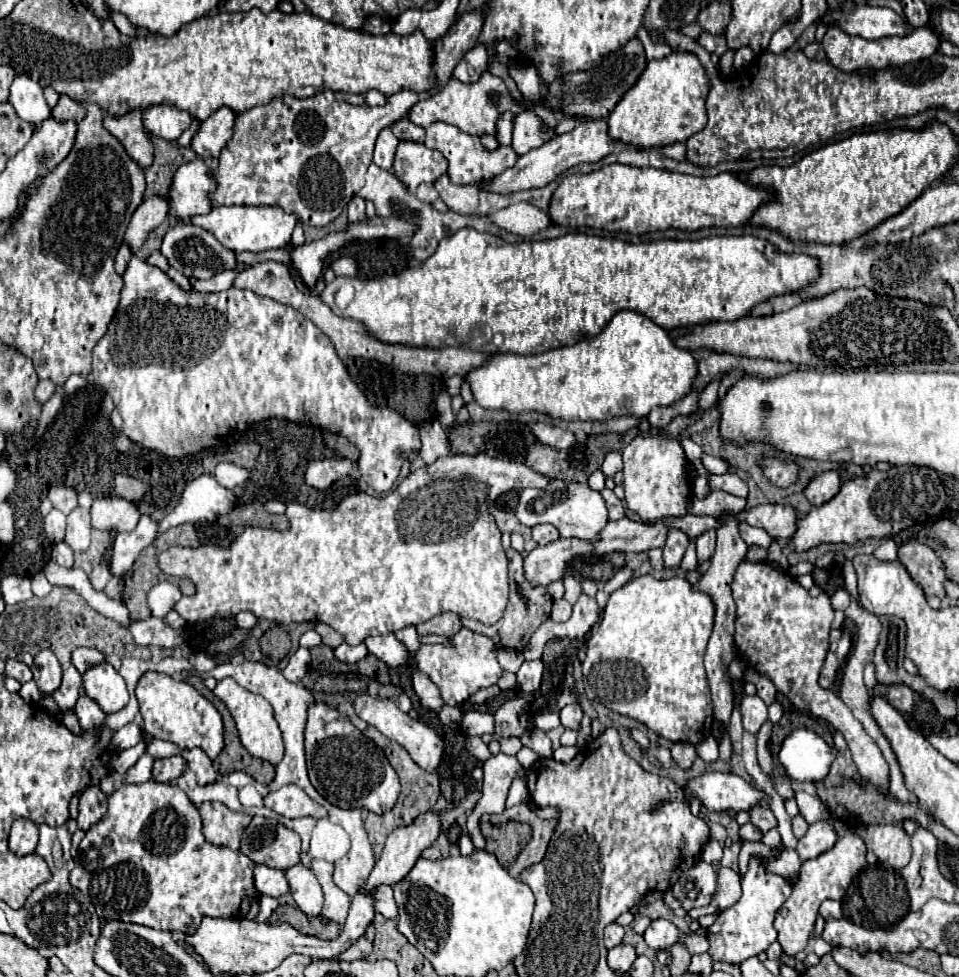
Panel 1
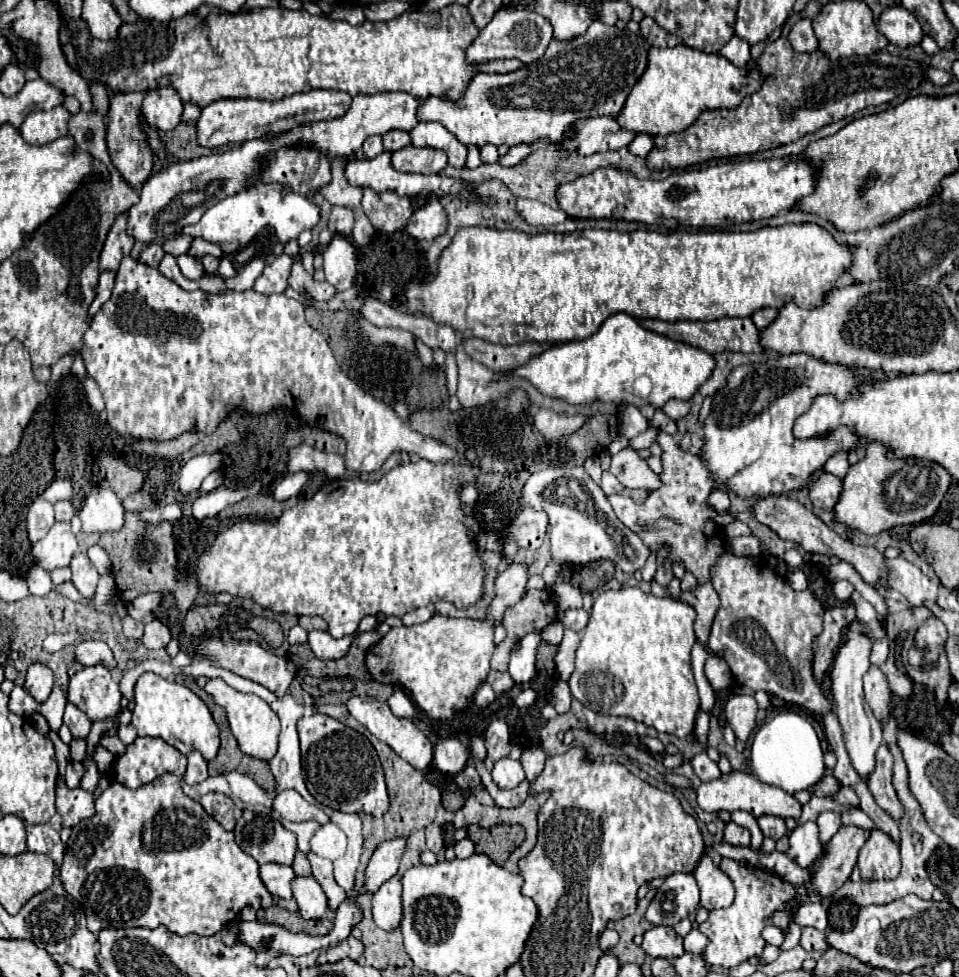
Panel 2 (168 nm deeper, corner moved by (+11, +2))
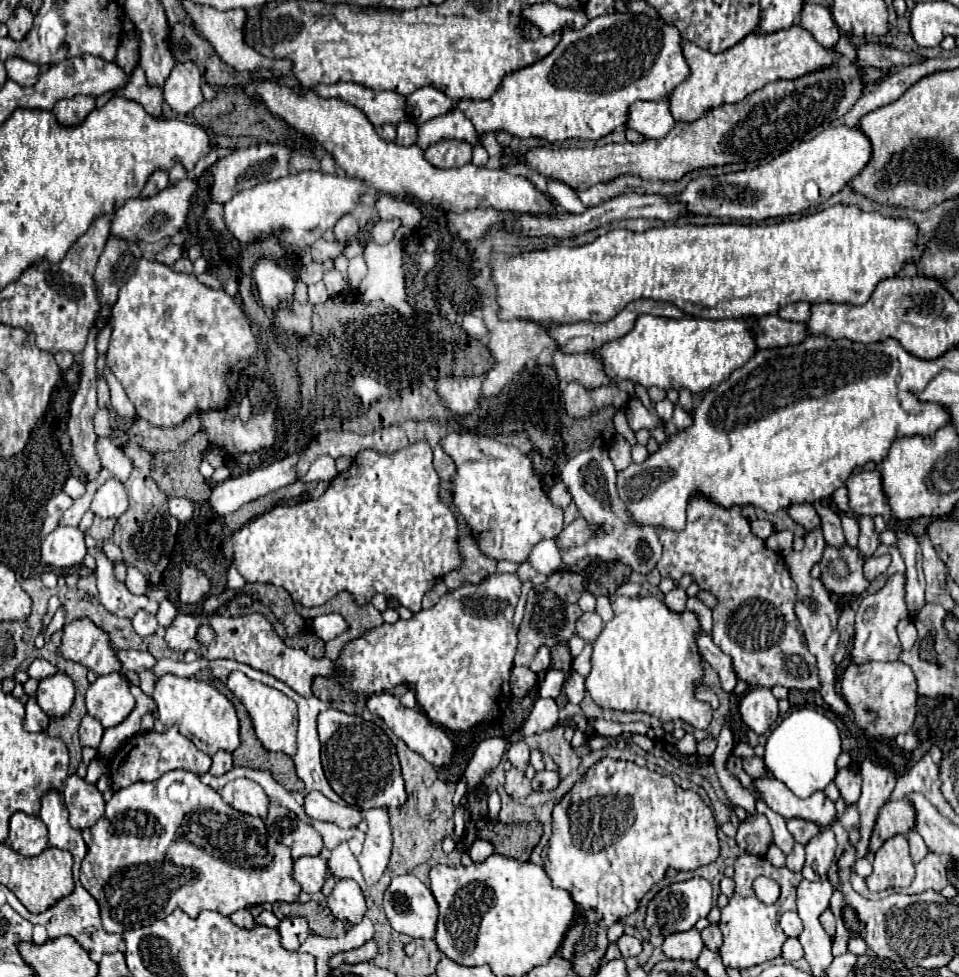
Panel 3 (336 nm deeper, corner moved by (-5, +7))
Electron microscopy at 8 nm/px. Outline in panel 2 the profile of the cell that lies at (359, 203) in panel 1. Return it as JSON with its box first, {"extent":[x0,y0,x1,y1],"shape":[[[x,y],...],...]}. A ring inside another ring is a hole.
{"extent":[328,207,354,235],"shape":[[[334,207],[330,213],[330,221],[328,221],[328,229],[332,233],[340,233],[340,235],[350,235],[354,227],[354,213],[348,207]]]}

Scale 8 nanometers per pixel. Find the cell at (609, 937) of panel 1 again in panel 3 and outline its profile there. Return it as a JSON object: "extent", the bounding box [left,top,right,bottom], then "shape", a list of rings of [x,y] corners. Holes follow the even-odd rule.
{"extent":[618,936,642,958],"shape":[[[622,936],[620,940],[618,940],[618,948],[620,948],[620,952],[622,952],[622,958],[628,958],[628,956],[638,956],[640,952],[642,952],[642,942],[638,940],[638,938],[634,938],[634,936]]]}

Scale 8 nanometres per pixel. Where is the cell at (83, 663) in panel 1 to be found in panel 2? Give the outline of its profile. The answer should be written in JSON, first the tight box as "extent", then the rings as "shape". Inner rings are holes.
{"extent":[74,641,116,671],"shape":[[[82,641],[80,645],[76,645],[74,655],[80,665],[104,665],[110,671],[116,667],[114,655],[104,641]]]}

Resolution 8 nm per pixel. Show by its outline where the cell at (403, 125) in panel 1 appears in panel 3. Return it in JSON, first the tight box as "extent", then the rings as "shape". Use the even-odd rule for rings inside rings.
{"extent":[394,122,416,146],"shape":[[[410,122],[398,124],[398,136],[394,142],[400,142],[402,146],[416,144],[416,124],[410,124]]]}

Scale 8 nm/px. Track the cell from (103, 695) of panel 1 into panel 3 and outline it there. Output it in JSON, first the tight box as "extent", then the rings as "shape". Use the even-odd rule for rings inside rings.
{"extent":[86,672,134,728],"shape":[[[118,672],[100,676],[86,692],[88,714],[100,720],[104,728],[118,726],[132,712],[134,704],[130,684]]]}

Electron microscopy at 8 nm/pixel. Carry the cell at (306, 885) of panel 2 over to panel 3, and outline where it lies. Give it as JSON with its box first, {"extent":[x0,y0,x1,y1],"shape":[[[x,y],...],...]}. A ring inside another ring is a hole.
{"extent":[328,880,366,924],"shape":[[[338,880],[332,894],[328,896],[328,908],[338,920],[358,924],[366,914],[366,900],[356,882]]]}

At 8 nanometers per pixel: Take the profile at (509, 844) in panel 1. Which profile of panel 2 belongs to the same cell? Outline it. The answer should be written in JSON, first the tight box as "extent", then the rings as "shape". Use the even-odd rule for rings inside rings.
{"extent":[468,825,524,865],"shape":[[[470,825],[468,837],[474,841],[476,853],[484,853],[494,863],[502,865],[510,857],[510,853],[524,841],[524,829],[520,825],[498,825],[492,829]]]}

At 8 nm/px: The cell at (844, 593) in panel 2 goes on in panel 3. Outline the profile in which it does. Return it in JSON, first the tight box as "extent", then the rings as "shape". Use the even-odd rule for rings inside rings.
{"extent":[864,554,890,580],"shape":[[[884,554],[884,556],[870,556],[868,560],[866,560],[866,564],[864,564],[864,576],[868,578],[868,580],[872,580],[872,578],[876,578],[878,574],[882,574],[888,566],[890,566],[890,554]]]}

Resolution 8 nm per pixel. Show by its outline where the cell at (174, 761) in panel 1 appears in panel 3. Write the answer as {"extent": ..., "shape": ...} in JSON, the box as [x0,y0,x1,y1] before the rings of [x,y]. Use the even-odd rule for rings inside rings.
{"extent":[108,726,212,792],"shape":[[[176,726],[166,732],[156,732],[156,730],[140,732],[136,736],[132,736],[128,742],[124,742],[118,748],[118,752],[108,760],[114,792],[128,788],[134,782],[152,782],[152,780],[160,778],[164,772],[170,772],[176,768],[204,774],[210,770],[210,764],[212,764],[210,756],[204,754],[202,750],[198,750],[186,736],[182,736],[180,730],[176,730]]]}

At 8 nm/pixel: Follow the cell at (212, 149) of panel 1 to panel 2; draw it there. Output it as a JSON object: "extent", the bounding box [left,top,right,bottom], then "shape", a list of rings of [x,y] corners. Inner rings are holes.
{"extent":[196,89,352,147],"shape":[[[312,89],[308,93],[296,93],[280,101],[260,101],[260,99],[220,99],[202,109],[202,115],[196,123],[196,141],[200,147],[222,147],[228,143],[242,145],[246,141],[258,139],[268,131],[288,131],[300,123],[336,119],[344,115],[350,107],[352,97],[344,91],[330,89]]]}

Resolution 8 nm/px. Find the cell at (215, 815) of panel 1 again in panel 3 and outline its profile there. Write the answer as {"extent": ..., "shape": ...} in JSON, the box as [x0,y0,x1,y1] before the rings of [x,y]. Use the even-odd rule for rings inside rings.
{"extent":[220,778,268,816],"shape":[[[238,778],[228,782],[222,790],[220,796],[224,798],[226,804],[232,808],[250,814],[250,816],[262,816],[268,814],[268,796],[260,788],[260,784],[252,782],[250,778]]]}

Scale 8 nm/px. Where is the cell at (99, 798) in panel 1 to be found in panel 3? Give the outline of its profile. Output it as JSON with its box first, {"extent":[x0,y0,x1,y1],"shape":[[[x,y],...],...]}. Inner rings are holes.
{"extent":[64,774,104,830],"shape":[[[72,774],[64,784],[64,804],[70,812],[70,824],[78,830],[92,828],[104,816],[104,798],[94,784]]]}

